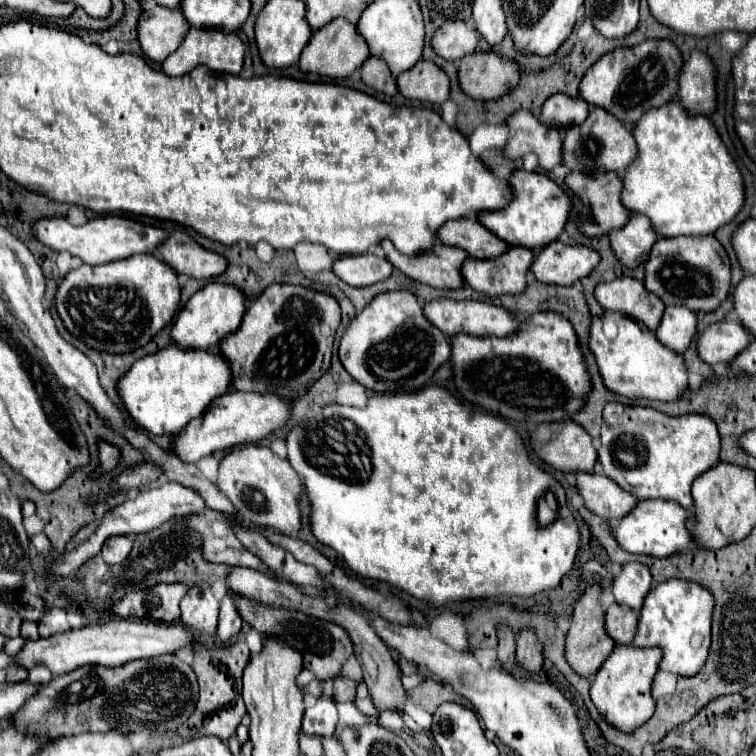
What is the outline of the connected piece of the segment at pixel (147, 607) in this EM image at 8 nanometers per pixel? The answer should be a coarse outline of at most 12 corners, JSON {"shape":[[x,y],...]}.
{"shape":[[184,583],[122,597],[118,617],[176,621]]}

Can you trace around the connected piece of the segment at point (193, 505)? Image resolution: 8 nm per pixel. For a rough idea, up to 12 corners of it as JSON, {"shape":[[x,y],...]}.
{"shape":[[164,481],[78,531],[52,567],[76,573],[112,535],[204,511],[196,489]]}

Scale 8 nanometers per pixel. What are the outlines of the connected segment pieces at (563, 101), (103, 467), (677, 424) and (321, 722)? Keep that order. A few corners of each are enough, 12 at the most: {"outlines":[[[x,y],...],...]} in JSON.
{"outlines":[[[554,93],[542,107],[542,123],[578,125],[590,113],[582,97]],[[98,441],[100,465],[92,479],[112,473],[120,463],[120,449],[108,441]],[[604,407],[598,461],[638,499],[694,507],[720,461],[704,413]],[[324,691],[302,719],[306,735],[334,735],[336,699]]]}

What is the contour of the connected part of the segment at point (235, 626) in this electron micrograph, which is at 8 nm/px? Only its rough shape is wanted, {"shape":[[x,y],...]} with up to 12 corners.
{"shape":[[232,595],[220,603],[218,637],[228,641],[242,627]]}

